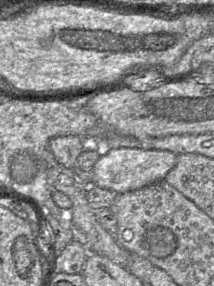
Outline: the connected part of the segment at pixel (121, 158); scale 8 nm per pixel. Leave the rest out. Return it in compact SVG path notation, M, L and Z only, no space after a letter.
M119 148L99 158L93 168L92 185L123 194L163 181L176 165L177 155L167 150Z

